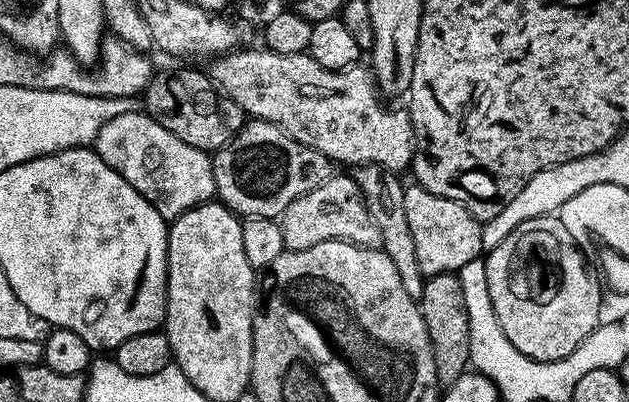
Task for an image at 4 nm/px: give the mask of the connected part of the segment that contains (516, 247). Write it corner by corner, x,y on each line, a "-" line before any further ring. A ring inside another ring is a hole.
559,215
530,218
515,228
505,240
493,246
487,253
488,260
483,261
490,302
504,336
510,338
514,347
530,360
566,358
591,336
594,329
605,323
604,303
610,300
610,290
598,278
594,246
583,248
572,235
573,229

